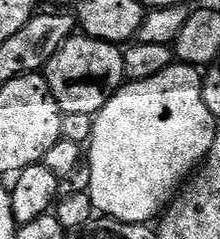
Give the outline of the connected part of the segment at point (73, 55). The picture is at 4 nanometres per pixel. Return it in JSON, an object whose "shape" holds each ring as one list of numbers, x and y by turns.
{"shape":[[75,35,52,55,52,59,46,63,44,76,52,95,58,100,58,105,63,113,79,113,80,115,96,115,112,99,115,93,122,88,126,72,124,71,123,50,117,45,109,45,106,41,92,39,85,35]]}

